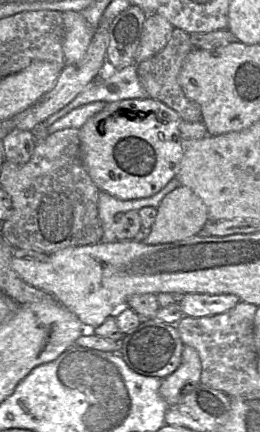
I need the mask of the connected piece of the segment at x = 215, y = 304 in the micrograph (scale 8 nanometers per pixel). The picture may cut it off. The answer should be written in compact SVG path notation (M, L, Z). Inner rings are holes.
M185 293L179 305L184 316L204 317L224 313L239 301L234 294Z

